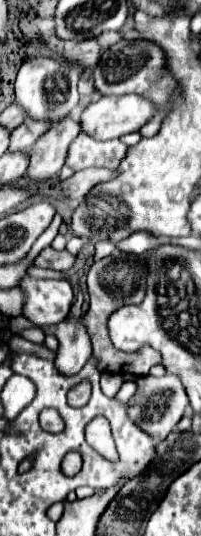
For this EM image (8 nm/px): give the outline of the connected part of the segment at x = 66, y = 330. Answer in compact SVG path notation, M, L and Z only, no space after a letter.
M82 319L46 325L42 327L42 331L52 333L60 341L58 355L54 361L58 371L62 371L62 375L76 375L92 355L90 337L86 333Z

